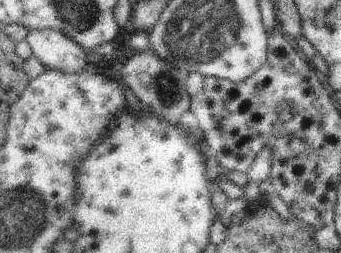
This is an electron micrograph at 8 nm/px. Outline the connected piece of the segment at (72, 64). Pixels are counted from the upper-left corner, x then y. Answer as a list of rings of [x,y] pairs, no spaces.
[[[37,29],[28,36],[34,56],[39,57],[48,69],[64,73],[86,72],[89,55],[83,47],[59,29]]]

